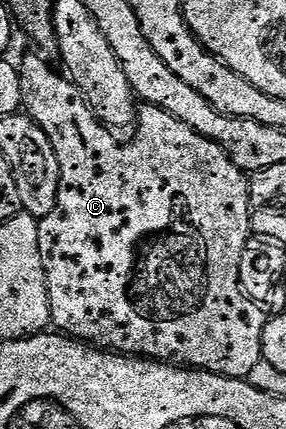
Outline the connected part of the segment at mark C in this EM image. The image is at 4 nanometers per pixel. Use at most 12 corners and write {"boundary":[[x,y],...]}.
{"boundary":[[41,57],[60,333],[250,377],[250,183],[143,104],[131,144]]}

